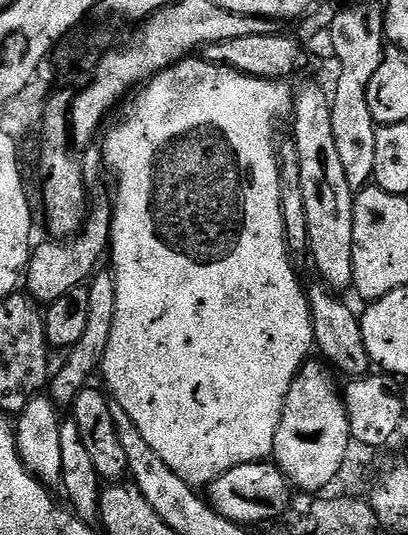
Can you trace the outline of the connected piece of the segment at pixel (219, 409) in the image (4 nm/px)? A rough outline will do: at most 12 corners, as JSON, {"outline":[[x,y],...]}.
{"outline":[[188,57],[102,144],[114,402],[206,488],[313,351],[286,82]]}

